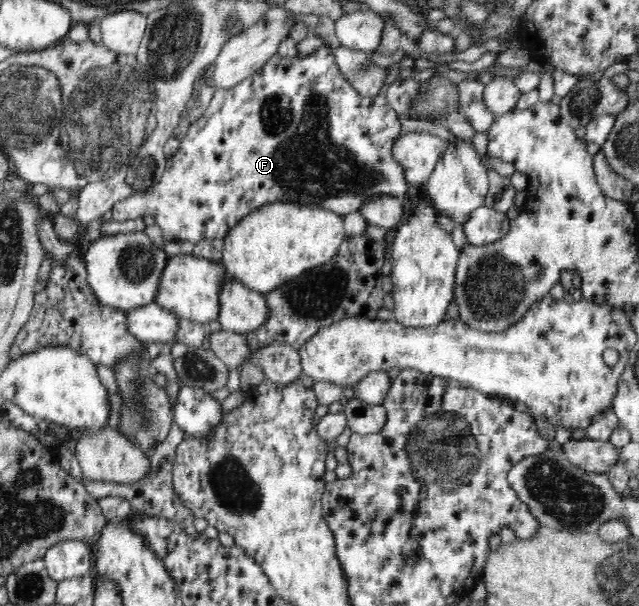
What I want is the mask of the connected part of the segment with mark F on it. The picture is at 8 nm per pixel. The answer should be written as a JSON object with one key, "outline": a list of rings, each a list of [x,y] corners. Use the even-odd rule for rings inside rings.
{"outline":[[[329,45],[321,47],[319,51],[311,53],[308,56],[291,58],[286,67],[279,68],[277,61],[278,55],[273,55],[265,65],[252,73],[249,77],[237,82],[230,88],[217,88],[209,103],[205,113],[189,124],[187,133],[180,140],[178,150],[166,161],[161,179],[145,193],[137,193],[127,197],[125,200],[117,201],[112,208],[114,221],[125,222],[131,219],[143,219],[146,216],[155,218],[156,224],[163,232],[165,242],[183,244],[191,243],[193,245],[205,239],[225,239],[229,233],[238,225],[239,221],[245,220],[250,213],[257,212],[264,206],[281,202],[281,204],[307,205],[321,208],[323,210],[337,213],[337,216],[347,216],[349,212],[361,211],[361,209],[376,198],[385,196],[393,197],[401,202],[404,201],[409,193],[409,184],[405,178],[405,168],[403,164],[395,158],[393,147],[395,141],[401,136],[401,125],[399,116],[389,106],[387,98],[377,94],[375,97],[362,96],[357,90],[347,82],[339,73],[338,67],[334,62],[333,50]]]}

